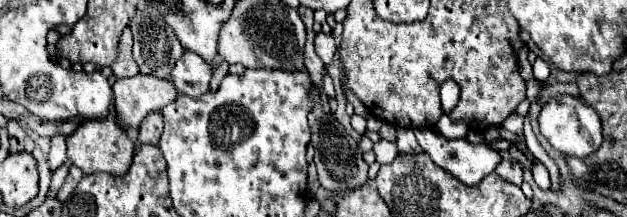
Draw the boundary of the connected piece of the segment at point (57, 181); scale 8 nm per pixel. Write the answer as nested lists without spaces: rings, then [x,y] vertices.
[[[65,162],[61,168],[57,168],[57,170],[55,170],[55,174],[52,176],[51,186],[47,194],[48,197],[56,196],[59,188],[67,177],[67,174],[69,174],[69,162]]]

